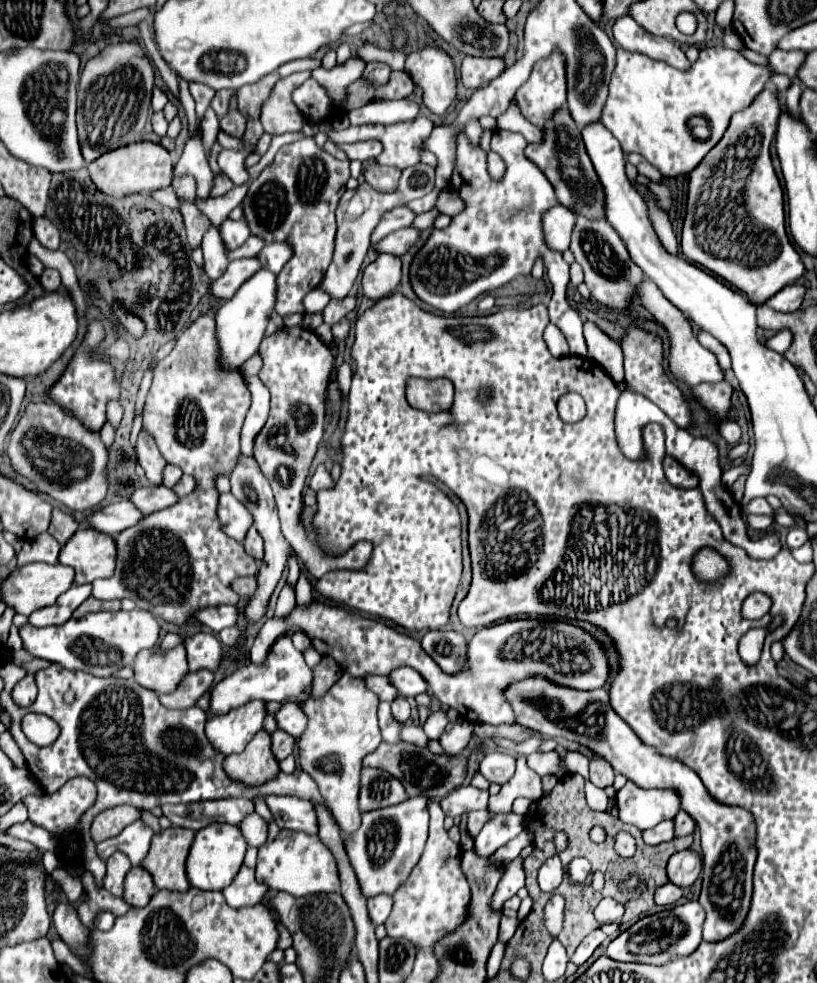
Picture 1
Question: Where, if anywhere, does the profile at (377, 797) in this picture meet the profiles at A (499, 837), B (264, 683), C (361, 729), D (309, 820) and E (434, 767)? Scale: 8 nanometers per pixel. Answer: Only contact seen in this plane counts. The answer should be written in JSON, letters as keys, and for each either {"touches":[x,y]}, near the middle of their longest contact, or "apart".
{"A":"apart","B":"apart","C":{"touches":[359,790]},"D":"apart","E":{"touches":[392,776]}}

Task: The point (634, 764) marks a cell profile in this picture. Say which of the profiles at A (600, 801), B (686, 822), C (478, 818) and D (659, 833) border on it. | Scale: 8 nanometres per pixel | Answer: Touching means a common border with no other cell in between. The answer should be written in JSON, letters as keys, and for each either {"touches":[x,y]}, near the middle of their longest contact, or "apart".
{"A":"apart","B":{"touches":[689,815]},"C":"apart","D":"apart"}

